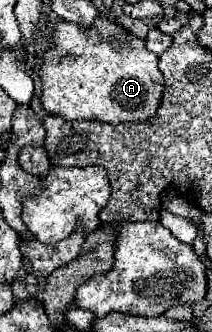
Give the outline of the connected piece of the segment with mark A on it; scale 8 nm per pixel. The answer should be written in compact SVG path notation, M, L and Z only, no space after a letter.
M97 17L91 27L69 21L53 25L53 43L43 53L41 105L47 113L73 119L97 119L105 123L133 123L155 115L165 81L157 67L159 57L145 49L145 41L131 35L119 23Z

